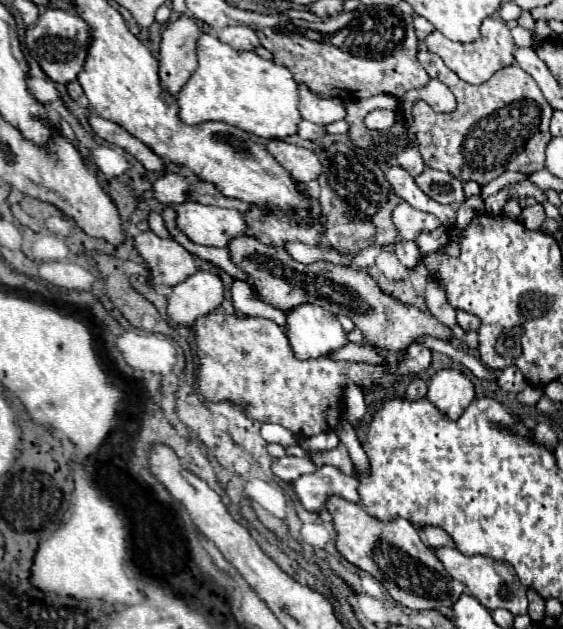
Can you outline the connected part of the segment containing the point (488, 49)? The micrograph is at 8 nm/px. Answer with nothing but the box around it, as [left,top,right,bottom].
[426,16,516,84]

